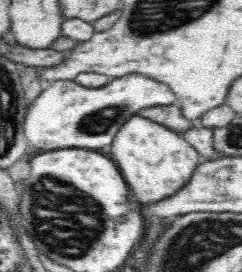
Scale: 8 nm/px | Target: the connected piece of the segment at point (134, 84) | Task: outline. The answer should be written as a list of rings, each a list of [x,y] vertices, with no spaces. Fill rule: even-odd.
[[[137,72],[112,77],[100,88],[81,86],[73,80],[55,80],[29,104],[25,114],[24,132],[35,148],[54,150],[77,148],[103,151],[112,141],[120,125],[140,109],[176,103],[176,96],[167,84]]]

